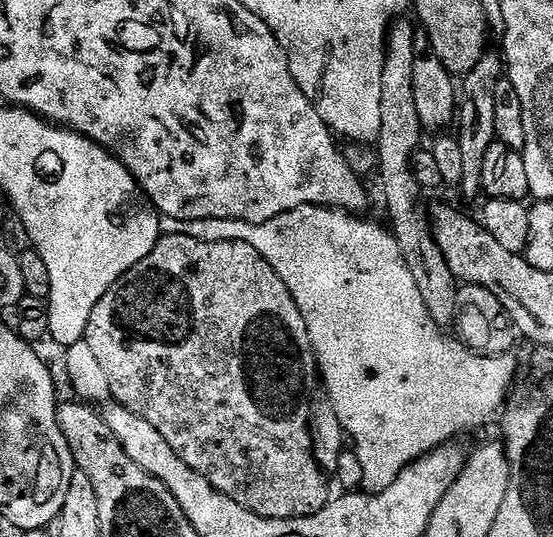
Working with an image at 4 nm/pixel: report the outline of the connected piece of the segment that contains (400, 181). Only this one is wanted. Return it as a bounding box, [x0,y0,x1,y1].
[376,19,460,327]

